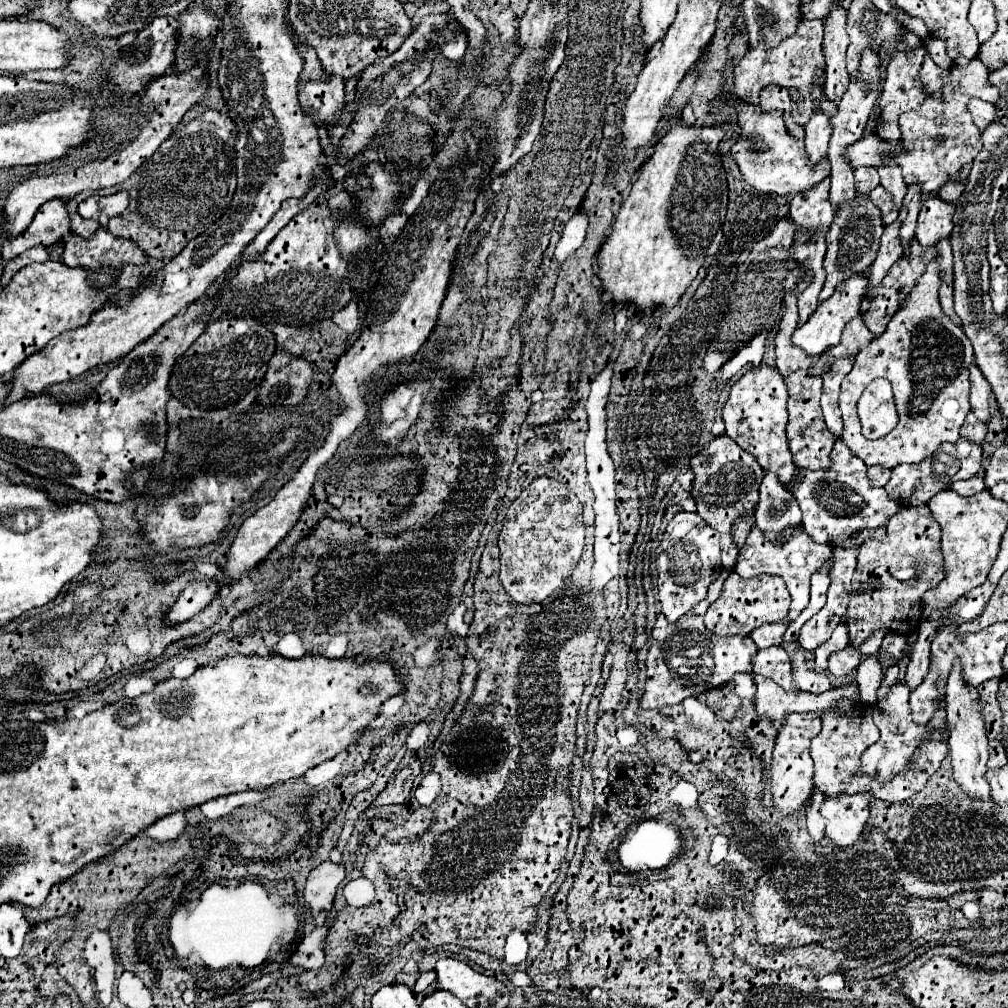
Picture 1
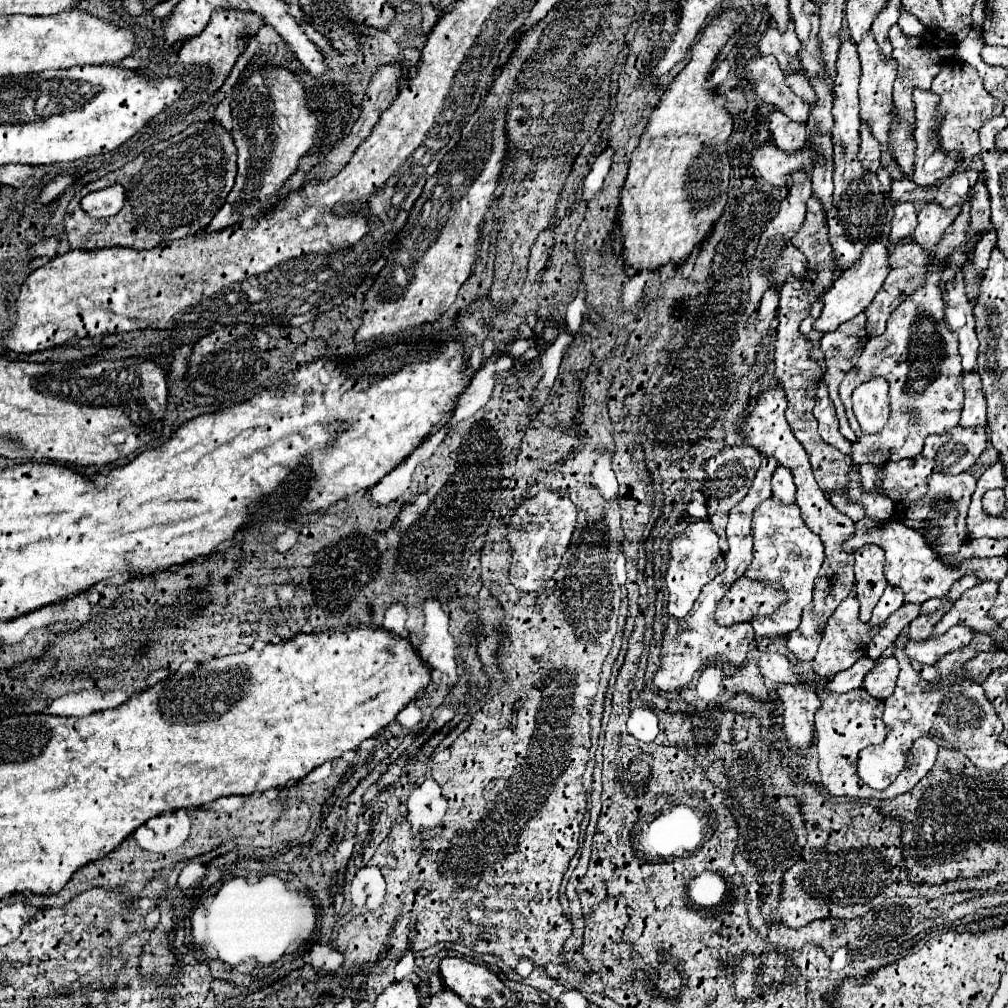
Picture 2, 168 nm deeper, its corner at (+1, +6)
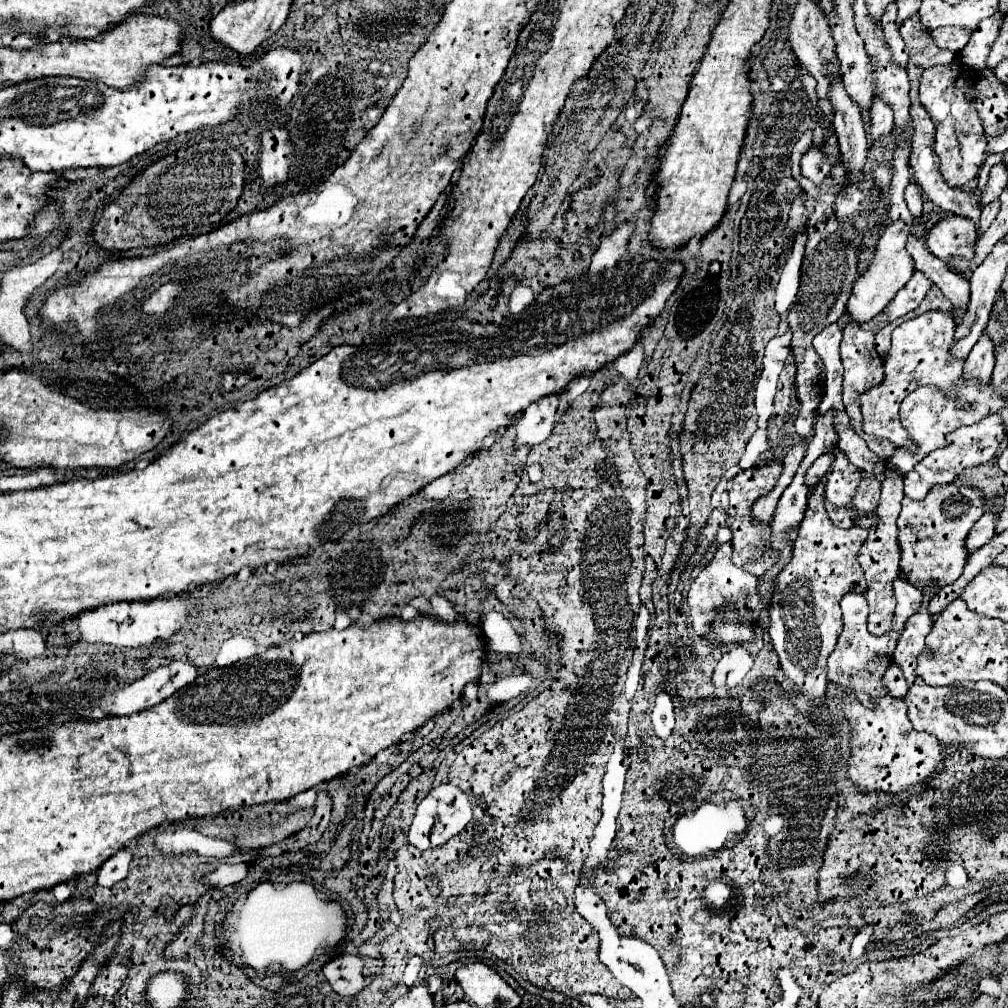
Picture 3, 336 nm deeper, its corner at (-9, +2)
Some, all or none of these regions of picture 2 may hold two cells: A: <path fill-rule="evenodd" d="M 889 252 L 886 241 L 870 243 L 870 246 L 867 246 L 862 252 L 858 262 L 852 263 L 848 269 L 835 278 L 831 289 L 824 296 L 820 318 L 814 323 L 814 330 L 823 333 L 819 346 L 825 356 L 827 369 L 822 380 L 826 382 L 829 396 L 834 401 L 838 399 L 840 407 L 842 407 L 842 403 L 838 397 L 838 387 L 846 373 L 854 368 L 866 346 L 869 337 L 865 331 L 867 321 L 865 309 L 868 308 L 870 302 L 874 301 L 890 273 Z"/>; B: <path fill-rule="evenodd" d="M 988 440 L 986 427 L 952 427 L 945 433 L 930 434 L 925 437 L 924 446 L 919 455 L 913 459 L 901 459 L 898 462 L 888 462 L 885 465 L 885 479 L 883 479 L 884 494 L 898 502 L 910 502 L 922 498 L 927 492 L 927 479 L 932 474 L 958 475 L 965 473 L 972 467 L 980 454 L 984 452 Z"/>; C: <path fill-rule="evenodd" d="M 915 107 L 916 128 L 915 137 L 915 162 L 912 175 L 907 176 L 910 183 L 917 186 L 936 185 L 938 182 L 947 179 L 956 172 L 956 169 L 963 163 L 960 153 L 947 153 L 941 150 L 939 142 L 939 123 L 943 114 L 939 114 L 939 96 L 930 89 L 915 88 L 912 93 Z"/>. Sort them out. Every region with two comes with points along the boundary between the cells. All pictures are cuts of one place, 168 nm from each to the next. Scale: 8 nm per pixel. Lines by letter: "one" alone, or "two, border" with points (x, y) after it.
A: two, border (864, 312), (856, 314), (842, 322), (834, 330), (823, 334)
B: one
C: one

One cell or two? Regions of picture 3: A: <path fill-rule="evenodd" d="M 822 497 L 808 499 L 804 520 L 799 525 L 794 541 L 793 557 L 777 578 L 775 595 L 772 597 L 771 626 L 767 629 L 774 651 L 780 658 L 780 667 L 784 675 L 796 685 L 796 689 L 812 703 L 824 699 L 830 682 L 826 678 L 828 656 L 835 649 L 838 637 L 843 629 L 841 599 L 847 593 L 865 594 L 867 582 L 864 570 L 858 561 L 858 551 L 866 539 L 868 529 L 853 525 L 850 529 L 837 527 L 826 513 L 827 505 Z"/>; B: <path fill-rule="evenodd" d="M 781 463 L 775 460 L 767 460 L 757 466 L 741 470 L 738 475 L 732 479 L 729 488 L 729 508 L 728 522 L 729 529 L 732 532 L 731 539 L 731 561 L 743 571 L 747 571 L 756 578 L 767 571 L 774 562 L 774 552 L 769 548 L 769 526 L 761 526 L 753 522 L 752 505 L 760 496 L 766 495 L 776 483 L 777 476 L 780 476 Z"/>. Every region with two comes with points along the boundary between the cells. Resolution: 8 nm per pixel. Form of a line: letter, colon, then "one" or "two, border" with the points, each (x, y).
A: one
B: one

